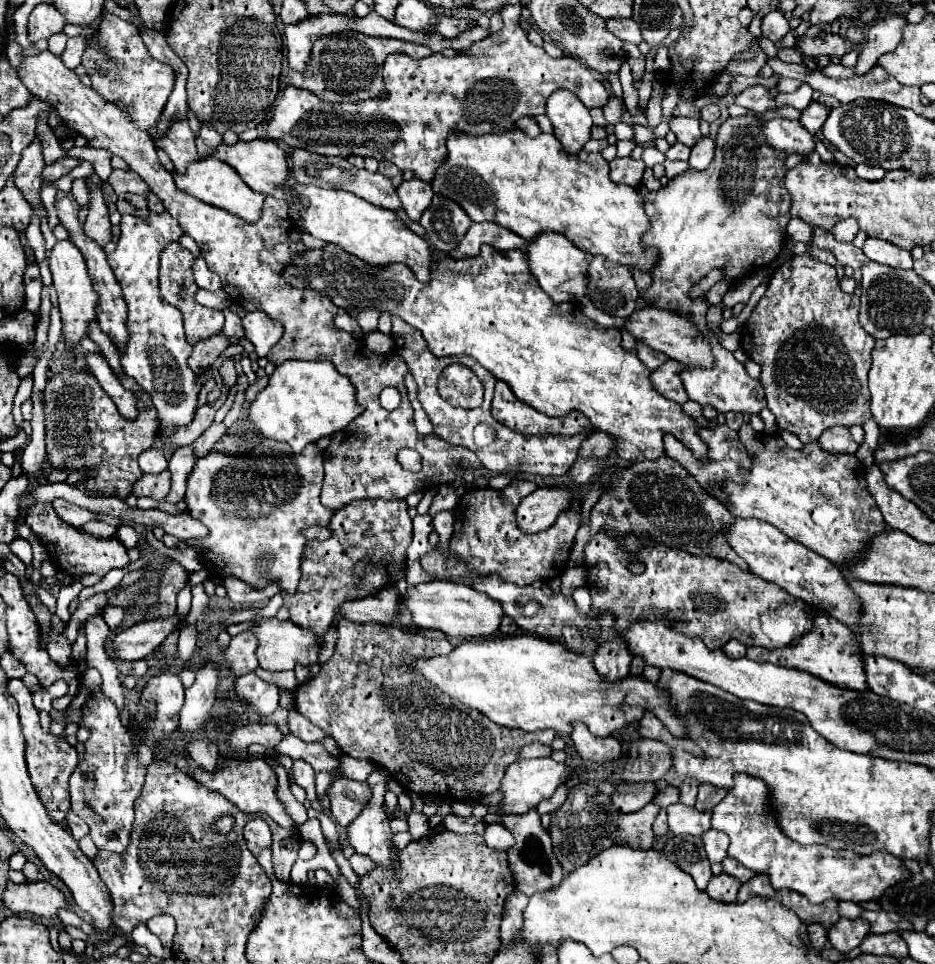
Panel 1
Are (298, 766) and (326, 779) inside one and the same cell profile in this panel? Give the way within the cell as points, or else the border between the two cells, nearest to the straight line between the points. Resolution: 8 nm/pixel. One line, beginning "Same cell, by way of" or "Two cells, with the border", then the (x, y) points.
Two cells, with the border (314, 803), (317, 801), (315, 783), (316, 773)

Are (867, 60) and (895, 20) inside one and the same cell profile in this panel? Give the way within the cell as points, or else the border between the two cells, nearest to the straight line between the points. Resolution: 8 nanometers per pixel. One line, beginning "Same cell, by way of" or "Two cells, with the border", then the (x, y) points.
Same cell, by way of (881, 41)

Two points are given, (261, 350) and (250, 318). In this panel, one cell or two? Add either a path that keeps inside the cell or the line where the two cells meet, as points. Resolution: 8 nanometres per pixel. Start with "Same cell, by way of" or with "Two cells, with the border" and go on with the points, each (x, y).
Same cell, by way of (256, 324)

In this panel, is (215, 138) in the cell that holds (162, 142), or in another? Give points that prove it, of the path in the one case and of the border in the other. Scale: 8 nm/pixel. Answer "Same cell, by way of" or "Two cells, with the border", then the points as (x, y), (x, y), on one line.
Two cells, with the border (196, 135), (196, 148), (198, 154), (200, 155), (200, 158)

